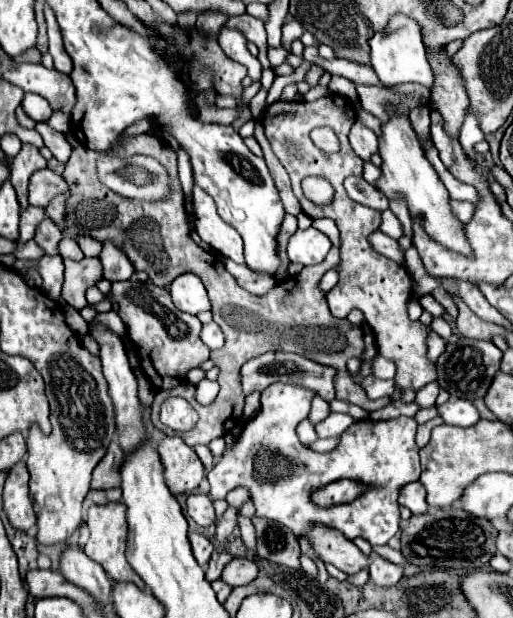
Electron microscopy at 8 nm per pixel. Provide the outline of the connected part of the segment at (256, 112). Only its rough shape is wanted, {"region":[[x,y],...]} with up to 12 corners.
{"region":[[264,89],[252,97],[250,111],[254,119],[260,119],[266,109]]}

